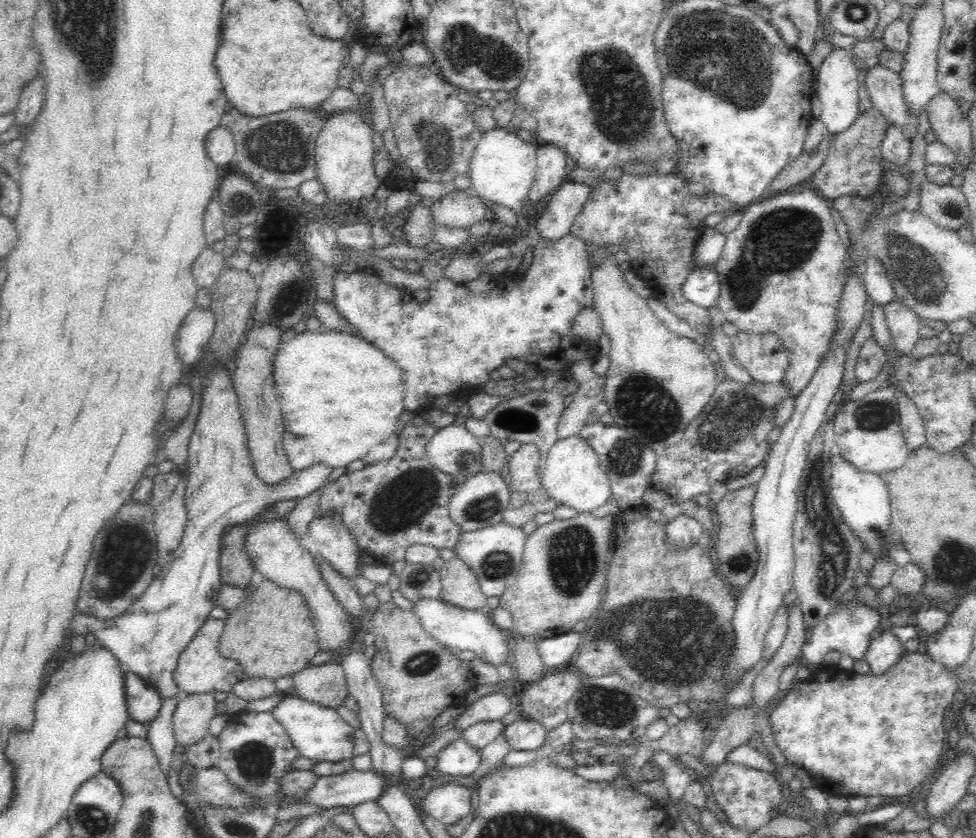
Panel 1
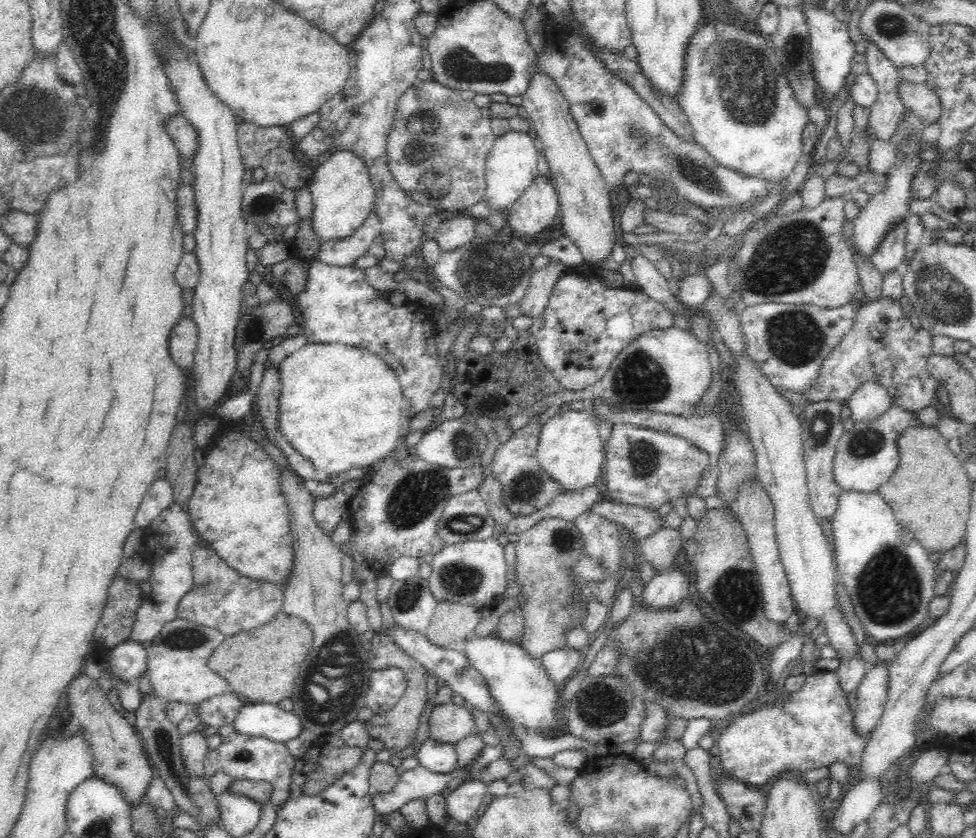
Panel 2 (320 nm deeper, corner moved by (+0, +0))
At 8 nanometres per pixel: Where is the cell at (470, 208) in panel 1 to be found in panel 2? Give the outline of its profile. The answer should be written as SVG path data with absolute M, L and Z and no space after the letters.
M458 213L452 220L442 221L434 238L440 250L446 252L472 242L476 236L476 221L477 218L466 213Z

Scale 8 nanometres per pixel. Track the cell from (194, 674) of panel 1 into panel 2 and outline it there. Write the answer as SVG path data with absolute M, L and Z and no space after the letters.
M184 619L170 620L147 644L146 671L152 692L162 701L182 702L190 708L206 699L230 691L228 681L210 670L209 659L224 642L225 636L218 629L199 625Z

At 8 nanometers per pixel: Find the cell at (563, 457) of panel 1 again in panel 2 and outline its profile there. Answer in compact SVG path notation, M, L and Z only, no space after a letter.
M571 410L555 414L541 426L535 456L540 466L565 490L592 486L602 472L605 448L600 442L598 425L588 410Z

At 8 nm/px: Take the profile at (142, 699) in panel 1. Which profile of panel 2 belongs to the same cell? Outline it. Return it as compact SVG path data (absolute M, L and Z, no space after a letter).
M132 638L116 644L106 660L111 674L117 676L119 680L139 678L146 671L146 662L145 644Z

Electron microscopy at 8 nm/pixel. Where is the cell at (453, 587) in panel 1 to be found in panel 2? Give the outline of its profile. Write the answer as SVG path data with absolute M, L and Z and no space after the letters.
M456 602L438 603L424 633L430 643L454 648L456 642L466 642L474 635L479 620L480 609L472 605Z

